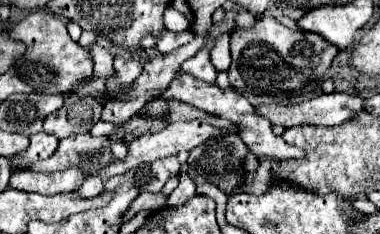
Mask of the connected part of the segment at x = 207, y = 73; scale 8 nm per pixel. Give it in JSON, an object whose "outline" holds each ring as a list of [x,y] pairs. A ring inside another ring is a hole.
{"outline":[[[206,45],[200,53],[196,53],[196,57],[184,61],[182,67],[180,67],[180,71],[178,71],[178,77],[180,75],[192,75],[194,79],[200,79],[200,81],[206,81],[206,83],[212,85],[216,81],[216,71],[210,65],[208,49],[212,49],[212,47]]]}

